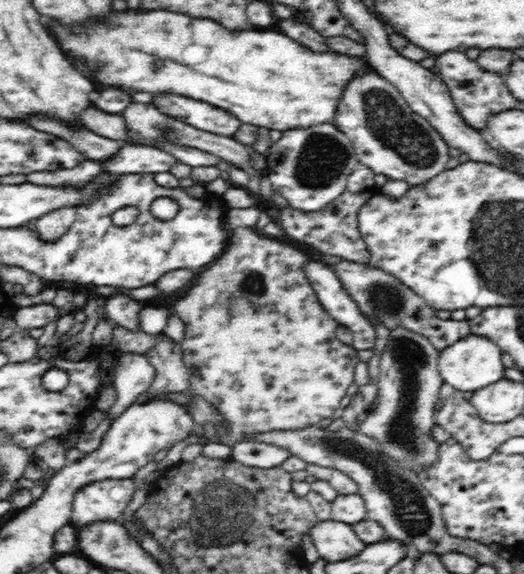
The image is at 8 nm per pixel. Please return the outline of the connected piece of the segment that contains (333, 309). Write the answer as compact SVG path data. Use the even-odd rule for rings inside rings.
M310 261L306 264L305 276L331 318L350 329L353 336L351 346L357 351L372 350L376 344L374 325L344 290L334 268Z

